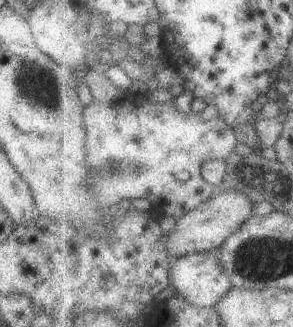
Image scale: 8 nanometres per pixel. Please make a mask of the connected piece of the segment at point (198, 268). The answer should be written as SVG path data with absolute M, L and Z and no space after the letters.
M199 252L180 257L173 266L172 276L175 295L186 297L193 305L204 308L216 308L236 288L218 252Z

